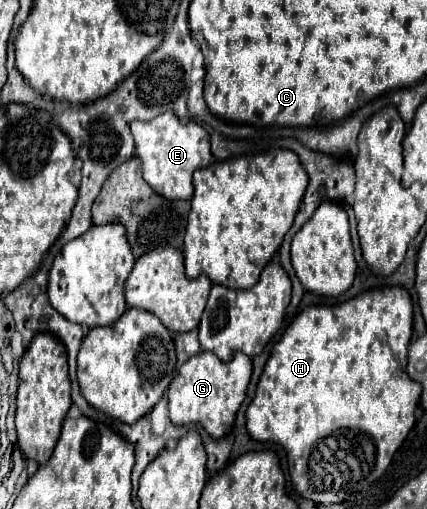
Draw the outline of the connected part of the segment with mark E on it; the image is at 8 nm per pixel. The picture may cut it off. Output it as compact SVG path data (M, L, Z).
M173 111L161 113L151 121L133 121L131 133L135 137L135 155L143 163L143 179L165 199L191 199L193 171L207 167L213 159L207 131L193 123L181 121Z

